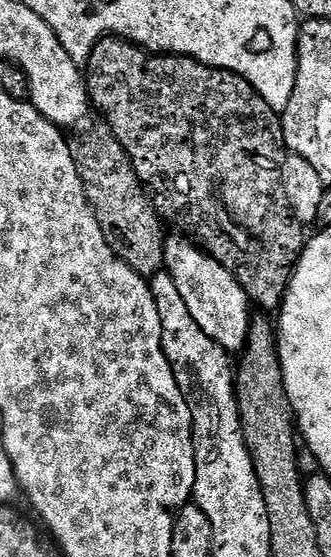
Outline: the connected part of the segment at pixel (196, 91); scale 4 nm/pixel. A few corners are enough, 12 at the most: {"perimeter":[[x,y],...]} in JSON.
{"perimeter":[[113,35],[93,108],[163,222],[281,310],[304,227],[240,75]]}

